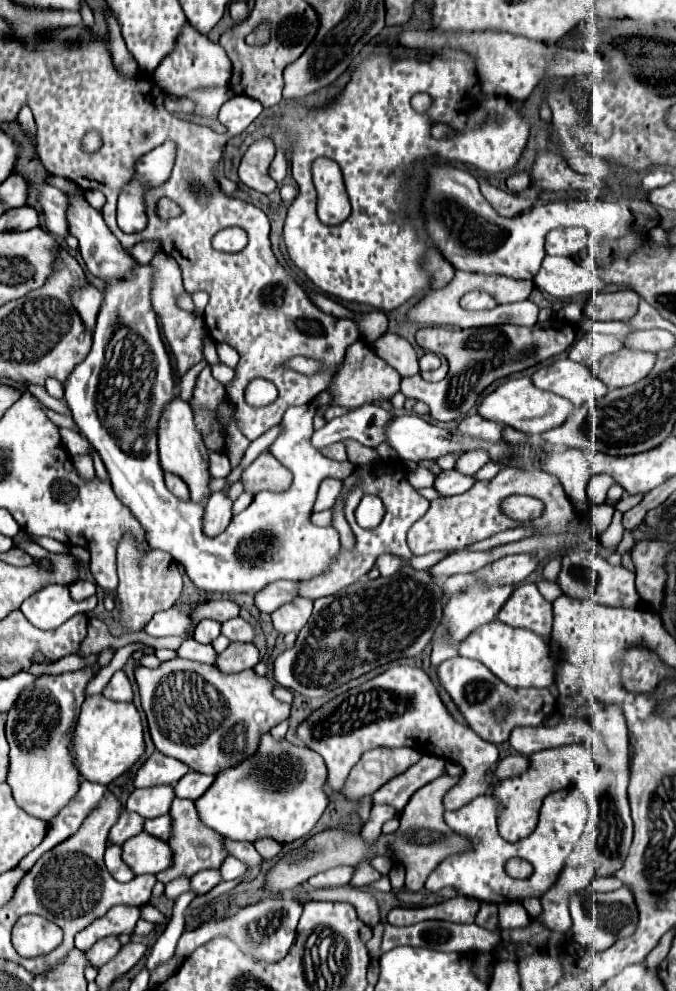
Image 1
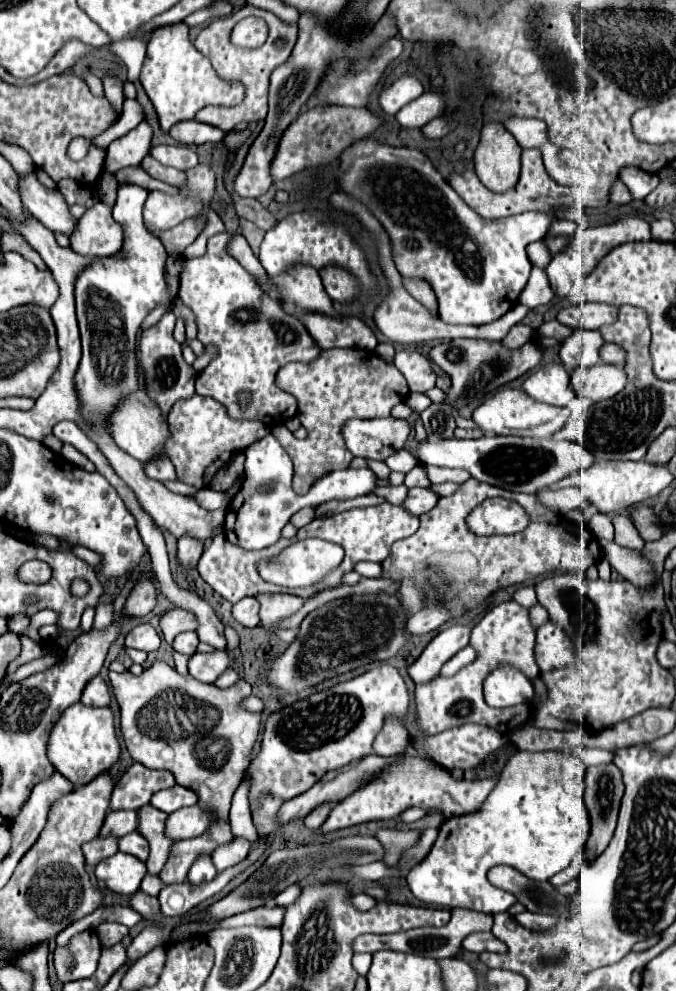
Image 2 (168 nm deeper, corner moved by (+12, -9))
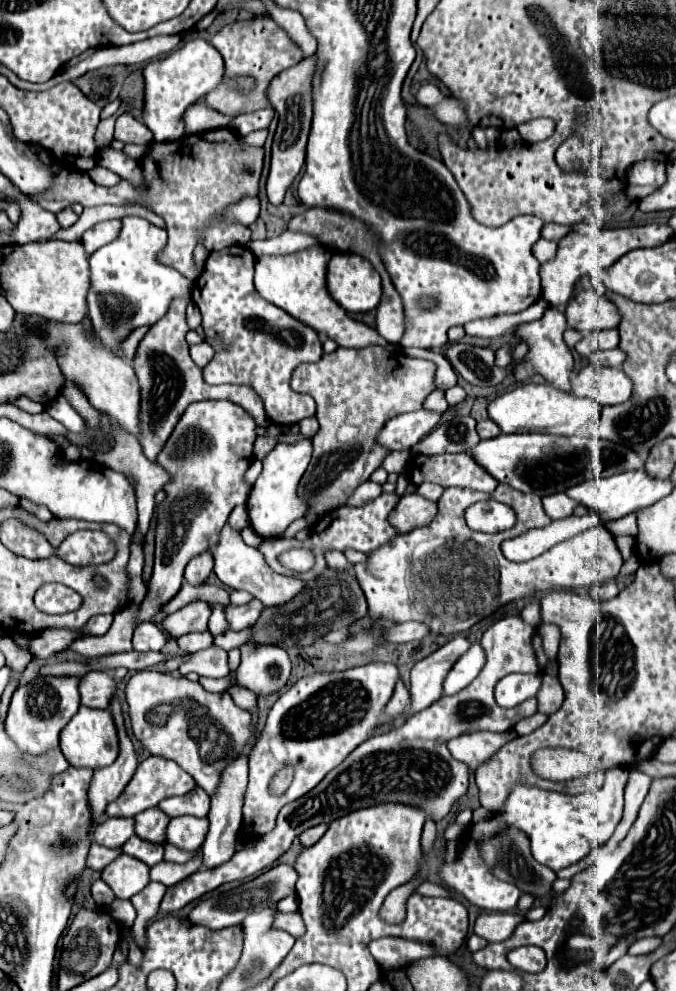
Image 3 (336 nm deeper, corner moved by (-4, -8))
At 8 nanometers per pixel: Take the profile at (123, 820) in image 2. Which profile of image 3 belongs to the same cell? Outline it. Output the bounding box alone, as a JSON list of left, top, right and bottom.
[94,818,134,848]

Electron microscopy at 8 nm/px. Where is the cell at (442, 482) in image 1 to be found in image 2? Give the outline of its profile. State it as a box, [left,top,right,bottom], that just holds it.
[402,487,438,515]

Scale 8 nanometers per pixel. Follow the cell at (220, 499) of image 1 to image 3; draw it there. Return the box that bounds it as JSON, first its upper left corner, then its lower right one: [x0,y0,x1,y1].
[184,552,214,586]

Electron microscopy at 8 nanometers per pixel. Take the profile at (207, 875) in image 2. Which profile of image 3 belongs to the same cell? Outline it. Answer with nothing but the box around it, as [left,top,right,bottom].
[202,756,248,870]

